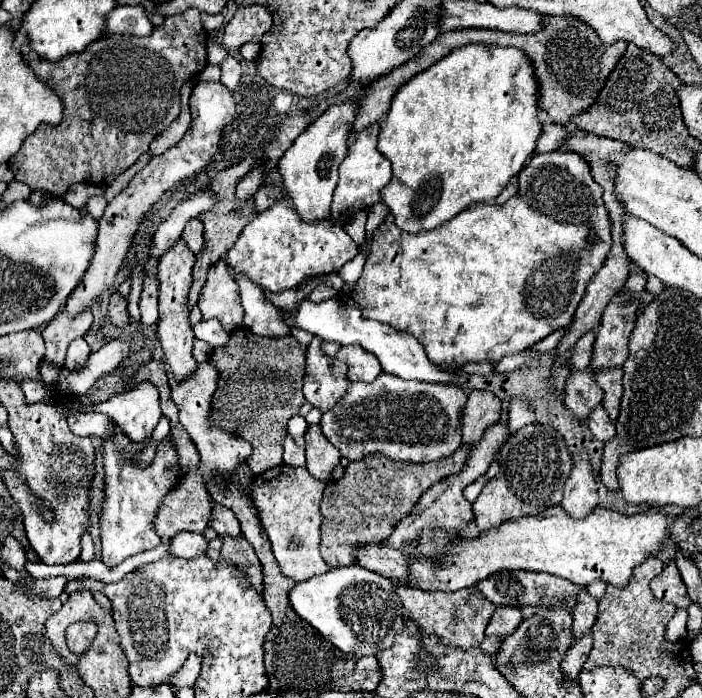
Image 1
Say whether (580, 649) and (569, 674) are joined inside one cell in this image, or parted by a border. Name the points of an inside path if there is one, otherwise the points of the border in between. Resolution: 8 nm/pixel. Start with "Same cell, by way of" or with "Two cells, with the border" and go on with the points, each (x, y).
Same cell, by way of (571, 661)

